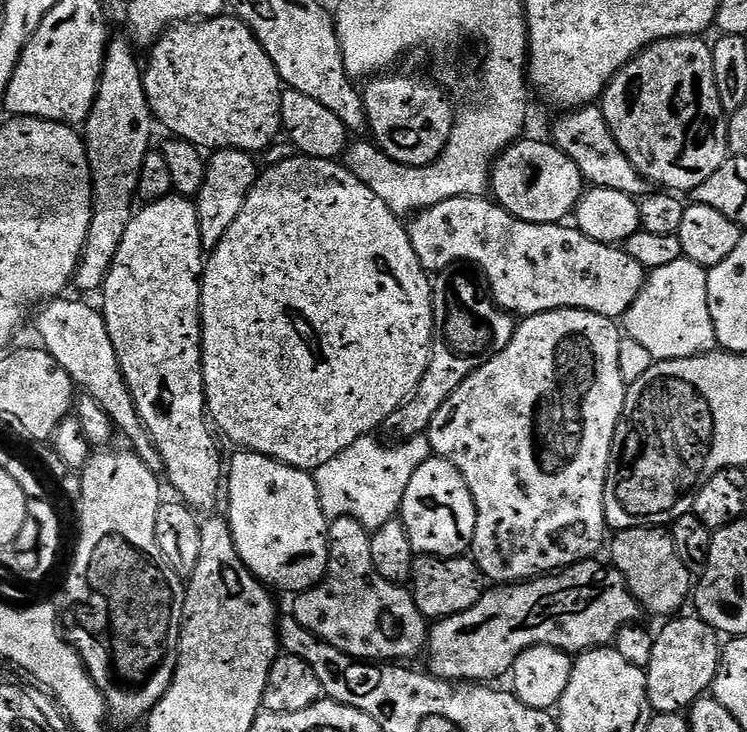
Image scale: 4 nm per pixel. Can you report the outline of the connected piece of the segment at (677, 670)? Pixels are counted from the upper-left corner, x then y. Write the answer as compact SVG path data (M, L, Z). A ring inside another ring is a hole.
M695 614L677 615L669 619L668 624L654 636L654 650L650 654L647 666L648 674L648 701L652 704L652 711L656 714L680 714L691 709L692 703L701 699L711 689L714 678L718 674L722 640L716 629L712 628L705 620Z

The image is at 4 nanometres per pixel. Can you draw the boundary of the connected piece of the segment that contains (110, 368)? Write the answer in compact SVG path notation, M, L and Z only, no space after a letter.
M64 299L47 301L35 313L39 343L56 359L58 366L62 366L66 374L70 374L77 389L83 395L94 398L94 402L98 402L98 406L106 410L112 420L113 429L119 435L121 432L132 443L129 444L131 451L135 452L138 458L142 458L142 462L146 462L151 472L159 473L164 463L134 406L128 384L120 369L118 354L114 354L114 342L110 342L110 334L106 330L103 311L99 307L91 308L84 300Z

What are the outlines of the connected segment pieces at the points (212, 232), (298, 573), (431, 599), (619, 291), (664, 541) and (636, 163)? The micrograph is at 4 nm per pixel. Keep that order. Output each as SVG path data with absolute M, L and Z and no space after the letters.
M221 148L211 153L206 170L206 182L202 182L202 190L194 198L198 214L198 234L202 238L202 246L206 250L214 249L222 242L222 234L230 230L230 225L238 214L242 214L242 206L256 185L258 167L253 153L239 152L233 148Z
M257 452L235 454L226 464L226 519L242 562L273 589L299 594L312 588L328 569L330 523L318 502L315 475Z
M417 555L412 561L410 591L412 603L418 606L420 613L435 622L462 614L462 610L470 610L470 606L478 603L486 591L486 577L476 561L467 555L447 558Z
M484 196L450 198L415 213L410 235L425 272L435 274L461 262L477 264L472 266L482 273L496 305L520 318L563 308L622 318L644 289L646 270L623 247L594 242L575 226L516 220Z
M631 528L616 532L611 537L612 557L610 563L622 574L632 596L645 613L672 618L681 611L684 603L689 603L694 592L694 576L678 558L671 535L664 528Z
M695 36L659 40L621 67L608 83L602 97L605 121L622 154L646 181L676 194L691 194L730 155L728 116L718 98L718 86L714 82L714 58L709 41L706 41Z

